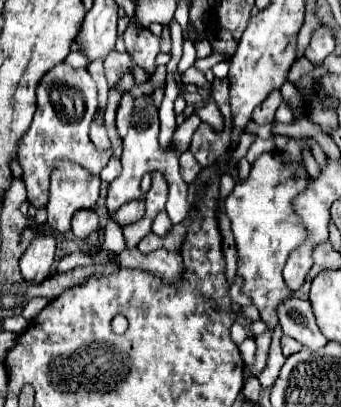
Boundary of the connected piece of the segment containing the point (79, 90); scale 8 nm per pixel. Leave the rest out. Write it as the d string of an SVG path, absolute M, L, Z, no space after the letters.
M67 62L55 66L43 76L37 90L37 112L33 118L31 128L19 140L19 154L17 160L23 168L23 182L27 186L27 202L35 208L43 208L47 204L47 190L49 190L49 172L55 160L71 160L85 166L89 172L99 174L113 150L103 150L97 154L95 144L89 140L89 124L97 110L97 86L95 80L87 70L75 70Z

